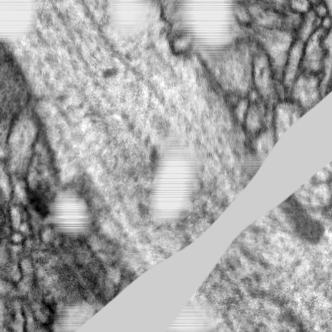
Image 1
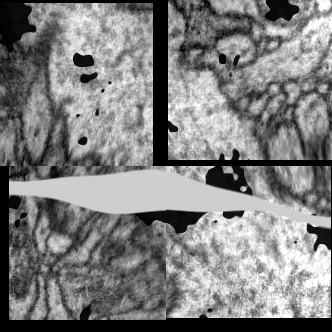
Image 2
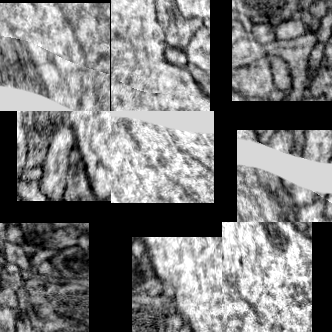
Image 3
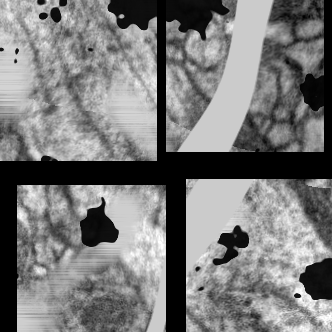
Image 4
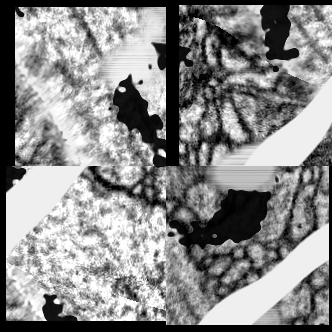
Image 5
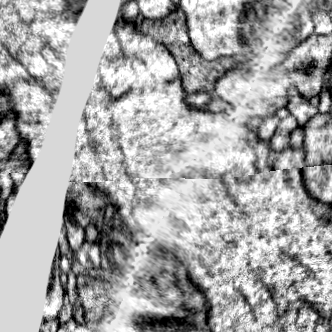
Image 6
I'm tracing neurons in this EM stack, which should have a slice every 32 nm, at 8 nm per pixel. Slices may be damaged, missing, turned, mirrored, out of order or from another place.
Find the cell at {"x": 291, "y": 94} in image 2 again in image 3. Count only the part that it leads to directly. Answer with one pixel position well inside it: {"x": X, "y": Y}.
{"x": 282, "y": 77}

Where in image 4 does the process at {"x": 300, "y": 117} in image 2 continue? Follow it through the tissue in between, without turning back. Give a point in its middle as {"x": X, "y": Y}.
{"x": 316, "y": 132}

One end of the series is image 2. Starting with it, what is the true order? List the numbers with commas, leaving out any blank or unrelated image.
2, 5, 6, 1, 3, 4

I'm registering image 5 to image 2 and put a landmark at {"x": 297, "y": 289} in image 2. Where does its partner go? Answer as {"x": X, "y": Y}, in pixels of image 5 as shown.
{"x": 138, "y": 279}

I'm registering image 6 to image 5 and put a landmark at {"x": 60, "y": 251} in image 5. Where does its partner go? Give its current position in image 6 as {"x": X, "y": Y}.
{"x": 258, "y": 254}

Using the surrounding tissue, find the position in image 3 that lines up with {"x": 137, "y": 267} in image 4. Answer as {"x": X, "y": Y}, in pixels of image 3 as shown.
{"x": 169, "y": 277}

